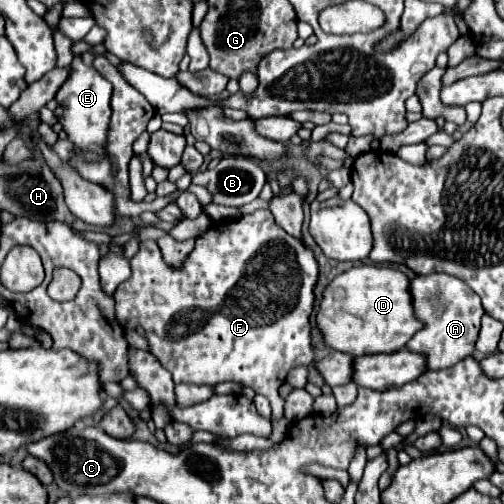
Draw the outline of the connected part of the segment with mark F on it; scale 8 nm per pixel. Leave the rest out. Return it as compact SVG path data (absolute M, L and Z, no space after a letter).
M255 211L221 223L221 227L213 223L195 239L195 249L179 271L163 265L157 241L141 241L137 255L131 259L131 271L131 277L115 291L115 317L121 327L141 325L145 329L149 353L173 375L175 383L217 385L223 381L239 381L271 401L271 421L283 417L285 399L279 397L279 387L291 369L315 361L309 317L315 305L313 289L319 265L313 251L295 237L289 237L275 223L271 211Z

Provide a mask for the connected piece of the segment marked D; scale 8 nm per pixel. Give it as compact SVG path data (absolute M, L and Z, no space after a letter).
M359 265L337 275L323 293L317 323L329 347L353 357L395 353L405 347L419 329L423 329L423 321L419 321L413 313L413 297L407 275L379 265Z

